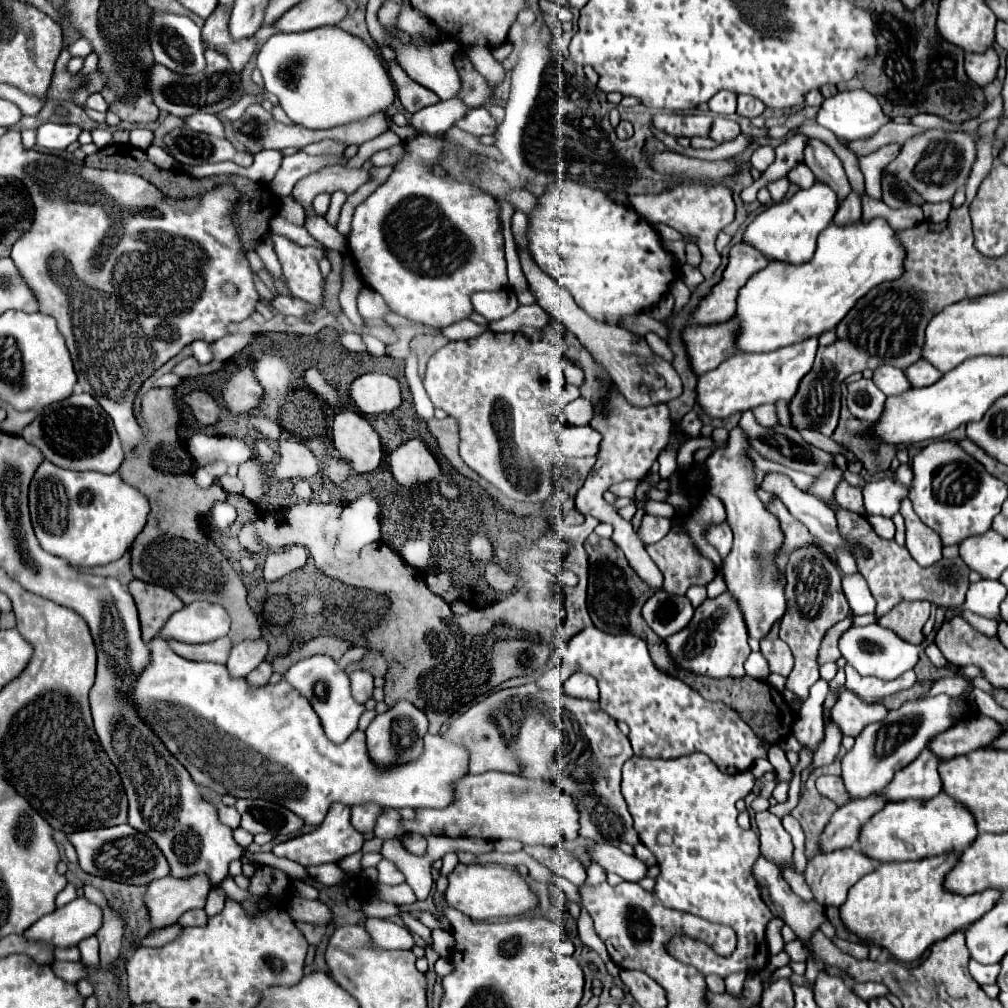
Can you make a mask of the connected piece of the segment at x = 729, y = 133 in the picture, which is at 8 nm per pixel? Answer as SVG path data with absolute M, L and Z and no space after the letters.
M715 116L713 118L713 124L711 124L711 130L709 130L709 136L721 144L721 142L727 142L727 140L733 140L737 134L739 134L739 124L731 118L725 118L725 116Z

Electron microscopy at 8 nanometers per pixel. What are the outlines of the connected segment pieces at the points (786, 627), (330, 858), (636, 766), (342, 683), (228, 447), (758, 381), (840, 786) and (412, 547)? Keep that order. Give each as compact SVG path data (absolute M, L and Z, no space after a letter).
M795 550L791 554L785 590L787 612L781 620L779 638L789 644L795 656L795 668L787 676L787 690L791 690L803 702L805 694L809 692L809 686L813 686L813 682L817 682L819 678L817 654L821 640L833 624L837 624L841 618L849 614L849 604L841 588L841 572L819 550Z
M335 802L329 812L327 812L327 818L323 820L323 824L319 828L315 828L313 832L309 834L303 834L303 836L295 836L287 842L281 842L273 848L273 854L277 856L283 856L283 858L289 858L289 860L295 860L303 866L311 866L311 864L327 864L327 862L339 862L341 858L353 854L353 852L359 852L365 838L361 832L353 830L351 822L349 822L349 806L345 804L339 804Z
M689 754L683 758L673 758L673 760L655 760L655 758L643 758L643 756L633 756L625 762L623 766L623 780L621 780L621 794L629 806L629 814L633 816L633 828L653 856L657 858L659 866L659 876L657 884L653 888L655 898L659 904L671 910L687 912L693 916L699 916L707 922L717 922L723 926L729 926L737 934L737 948L733 950L731 956L719 956L713 948L709 948L705 942L695 940L685 934L675 934L667 950L669 954L693 968L697 968L703 976L707 974L717 974L721 978L727 978L729 974L735 972L759 972L765 968L769 962L769 950L765 944L765 926L769 920L775 918L775 914L769 910L769 906L761 900L761 890L759 884L753 876L753 866L759 860L759 838L753 830L743 830L737 824L737 808L735 802L739 798L745 798L751 788L753 788L753 774L741 772L737 776L723 774L719 768L711 762L709 756L705 754Z
M317 654L317 656L311 656L311 658L299 660L297 664L293 664L285 672L283 678L295 690L299 690L303 696L307 696L307 700L311 700L311 706L317 712L317 716L321 718L325 734L331 742L337 742L337 744L345 742L357 730L357 722L359 722L361 714L365 712L365 706L353 700L351 686L349 686L349 676L337 664L337 660L333 660L327 654Z
M193 434L187 440L189 454L199 462L211 456L213 461L224 460L228 466L228 474L237 474L240 463L253 457L252 448L244 441L226 436L205 436Z
M807 338L803 342L763 352L763 354L747 354L737 352L733 358L721 362L715 370L705 372L697 384L697 400L707 416L711 418L727 418L735 412L751 410L759 404L775 404L777 400L791 400L799 388L801 378L811 370L815 352L817 352L817 338Z
M819 776L817 778L817 790L819 790L821 796L833 800L837 808L845 806L851 798L845 790L845 784L843 784L841 776Z
M415 538L415 540L407 540L401 548L399 548L401 556L417 570L425 570L429 566L429 558L431 558L431 550L429 550L429 542L423 538Z

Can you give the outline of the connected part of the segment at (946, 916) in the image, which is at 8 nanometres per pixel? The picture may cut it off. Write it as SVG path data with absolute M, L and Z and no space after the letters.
M945 852L917 862L885 862L877 870L863 876L841 906L845 926L857 936L879 944L899 962L915 962L937 940L947 938L957 930L969 928L985 916L1001 898L1001 890L983 890L961 896L945 890L945 876L959 862L959 852Z

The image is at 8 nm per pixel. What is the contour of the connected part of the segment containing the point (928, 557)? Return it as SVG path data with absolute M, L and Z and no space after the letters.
M909 498L901 502L901 514L907 524L907 550L919 566L929 568L941 560L941 546L937 546L937 538L925 530L923 522L917 518L913 506L907 500Z

